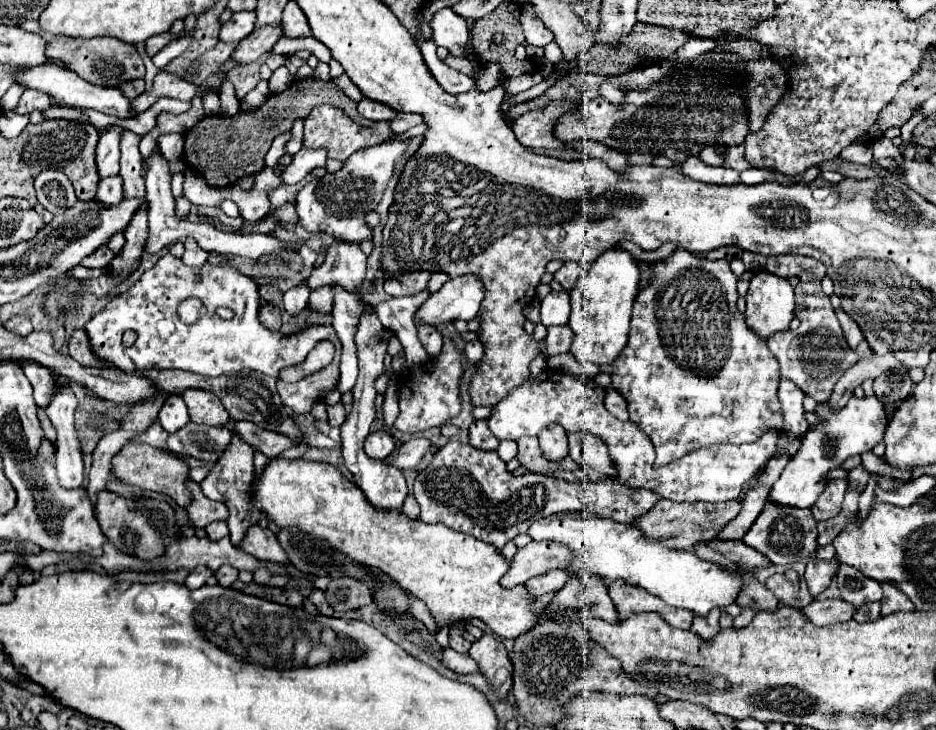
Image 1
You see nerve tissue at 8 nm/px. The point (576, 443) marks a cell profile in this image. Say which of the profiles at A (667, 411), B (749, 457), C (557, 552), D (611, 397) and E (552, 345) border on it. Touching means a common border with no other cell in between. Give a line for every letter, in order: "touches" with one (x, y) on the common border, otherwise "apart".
A: apart
B: touches (604, 442)
C: apart
D: apart
E: apart

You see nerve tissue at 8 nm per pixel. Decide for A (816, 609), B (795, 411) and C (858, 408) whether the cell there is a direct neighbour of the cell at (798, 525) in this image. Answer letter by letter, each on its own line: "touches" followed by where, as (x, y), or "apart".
A: apart
B: apart
C: touches (787, 506)

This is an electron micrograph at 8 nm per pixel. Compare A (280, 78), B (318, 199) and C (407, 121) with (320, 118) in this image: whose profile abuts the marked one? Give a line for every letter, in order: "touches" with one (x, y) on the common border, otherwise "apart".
A: apart
B: touches (366, 148)
C: touches (391, 129)

